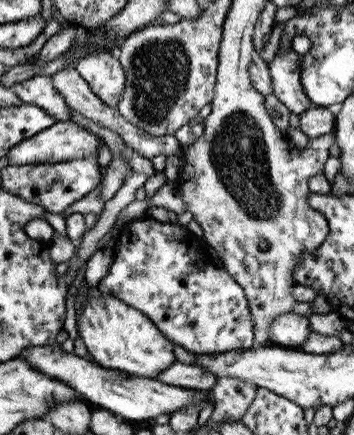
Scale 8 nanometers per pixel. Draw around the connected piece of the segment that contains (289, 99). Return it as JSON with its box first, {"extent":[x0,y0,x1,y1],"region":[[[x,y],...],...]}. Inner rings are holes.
{"extent":[269,47,314,116],"region":[[[291,47],[288,49],[280,49],[274,56],[272,64],[269,66],[269,74],[271,77],[271,83],[273,93],[277,98],[285,104],[290,112],[294,112],[300,116],[304,111],[314,106],[313,102],[306,95],[301,83],[301,63],[302,55],[293,52]]]}

